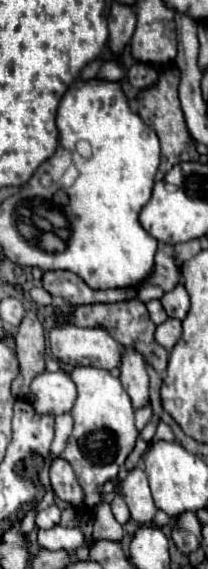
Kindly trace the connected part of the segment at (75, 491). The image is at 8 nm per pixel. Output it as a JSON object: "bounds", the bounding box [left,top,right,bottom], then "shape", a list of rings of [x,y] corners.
{"bounds":[49,456,83,508],"shape":[[[61,456],[53,458],[49,466],[49,478],[51,478],[51,488],[55,490],[55,496],[59,496],[61,500],[77,508],[83,504],[83,490],[67,460],[63,460]]]}

